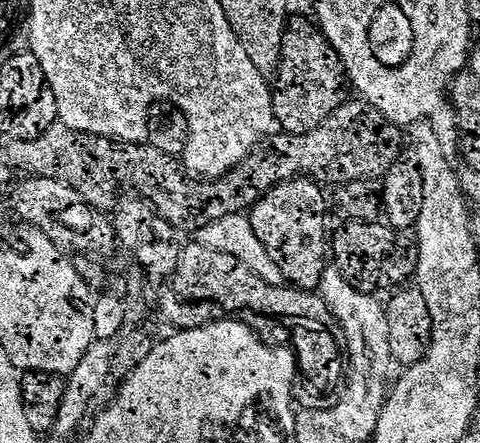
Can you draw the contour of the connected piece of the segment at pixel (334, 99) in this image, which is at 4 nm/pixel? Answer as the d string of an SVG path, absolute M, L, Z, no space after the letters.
M293 16L287 22L287 34L282 38L281 61L272 83L275 124L285 134L314 132L347 102L343 88L347 83L342 59L326 36L311 20Z

